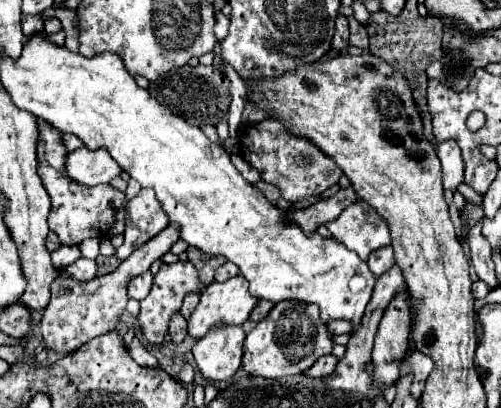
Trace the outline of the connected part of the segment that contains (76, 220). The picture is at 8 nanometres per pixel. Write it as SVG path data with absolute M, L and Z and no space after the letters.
M39 120L39 130L41 130L41 136L37 146L37 162L39 162L39 176L43 180L43 186L47 194L51 196L51 214L47 220L49 228L59 236L61 244L67 244L67 246L81 244L85 238L103 238L105 234L111 232L117 210L125 202L125 194L111 188L109 184L87 188L77 182L69 182L63 170L67 150L63 142L59 140L59 132L51 128L45 120Z

